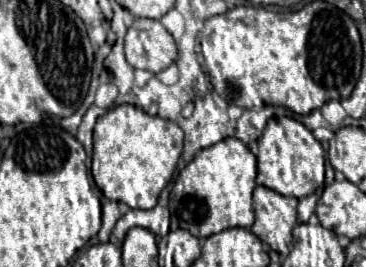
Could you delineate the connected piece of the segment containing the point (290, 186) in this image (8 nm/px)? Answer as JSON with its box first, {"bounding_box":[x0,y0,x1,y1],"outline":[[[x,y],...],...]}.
{"bounding_box":[256,116,324,198],"outline":[[[288,116],[268,120],[258,144],[256,182],[282,196],[294,198],[304,198],[324,186],[324,150],[302,122]]]}

